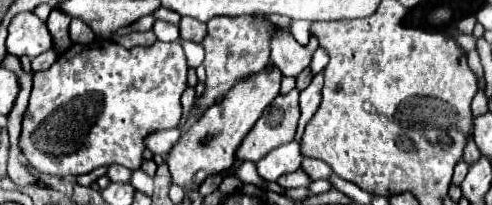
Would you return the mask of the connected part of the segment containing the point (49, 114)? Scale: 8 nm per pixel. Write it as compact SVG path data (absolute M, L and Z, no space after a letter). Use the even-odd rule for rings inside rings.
M96 40L94 44L72 44L50 70L34 72L32 96L22 120L20 148L28 164L48 176L72 178L88 174L100 166L120 164L130 170L142 166L146 136L158 130L176 128L182 116L180 96L186 90L186 56L178 42L154 42L148 48L126 50L112 40Z

